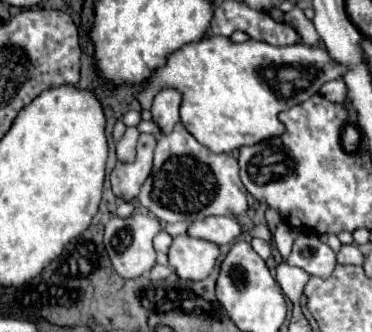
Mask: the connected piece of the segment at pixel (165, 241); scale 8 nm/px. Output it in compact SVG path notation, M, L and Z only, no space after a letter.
M160 231L160 233L154 237L154 249L156 249L156 251L166 253L166 251L170 249L170 245L172 245L172 237L170 237L166 231Z

